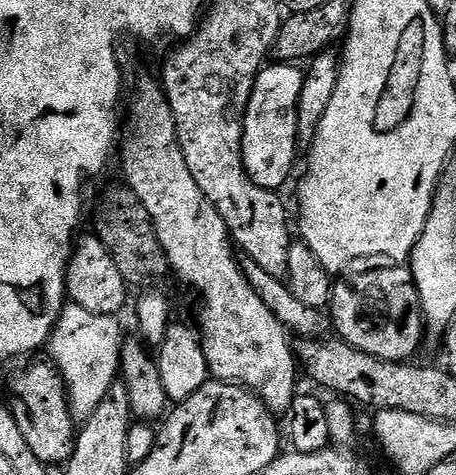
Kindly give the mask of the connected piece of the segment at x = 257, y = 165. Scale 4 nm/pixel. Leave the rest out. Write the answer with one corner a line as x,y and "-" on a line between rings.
293,63
266,64
261,74
257,76
257,82
251,91
251,99
245,108
241,154
243,155
245,174
251,179
251,183
255,183
259,187
281,191
281,188
288,183
289,176
293,173
293,164
296,163
297,152
299,152
297,143
297,108
299,107
299,97
303,95
304,82
304,72

